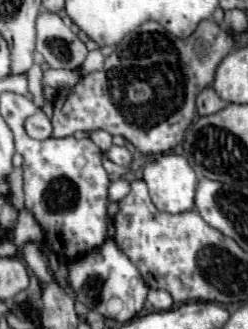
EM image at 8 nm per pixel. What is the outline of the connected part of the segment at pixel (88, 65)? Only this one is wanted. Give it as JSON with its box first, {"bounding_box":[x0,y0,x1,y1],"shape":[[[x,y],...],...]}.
{"bounding_box":[81,51,103,73],"shape":[[[91,51],[87,55],[87,61],[81,67],[81,73],[91,73],[91,71],[97,71],[101,67],[103,67],[103,55],[101,55],[101,51]]]}

